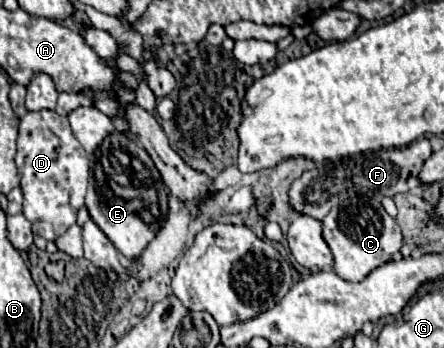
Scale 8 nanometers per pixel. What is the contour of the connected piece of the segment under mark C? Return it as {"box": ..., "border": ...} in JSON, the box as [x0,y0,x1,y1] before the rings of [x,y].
{"box":[322,198,402,282],"border":[[[348,198],[348,202],[340,202],[340,206],[334,206],[322,220],[324,224],[324,240],[330,246],[334,254],[334,272],[350,282],[360,282],[364,280],[374,268],[382,266],[384,262],[390,260],[392,254],[396,254],[402,248],[402,230],[396,224],[392,216],[384,210],[378,198]]]}

